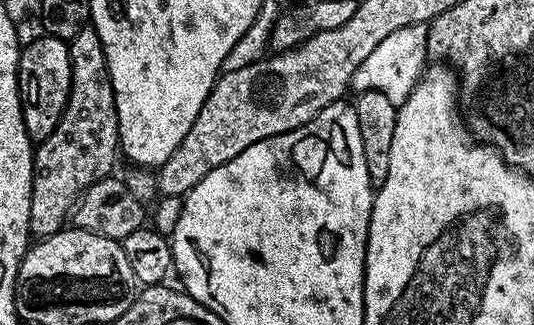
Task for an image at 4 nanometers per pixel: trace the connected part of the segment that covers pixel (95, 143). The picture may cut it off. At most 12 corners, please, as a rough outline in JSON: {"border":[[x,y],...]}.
{"border":[[67,39],[72,83],[35,147],[29,231],[65,229],[113,173],[120,133],[102,40]]}

